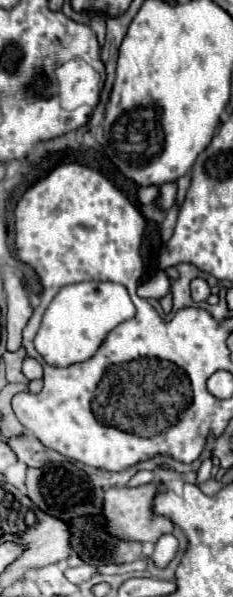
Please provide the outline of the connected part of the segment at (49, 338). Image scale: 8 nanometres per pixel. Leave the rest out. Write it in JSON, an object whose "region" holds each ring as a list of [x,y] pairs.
{"region":[[[77,282],[63,286],[43,314],[35,338],[37,352],[49,366],[71,366],[95,356],[107,334],[135,316],[135,306],[127,288],[113,282]]]}

